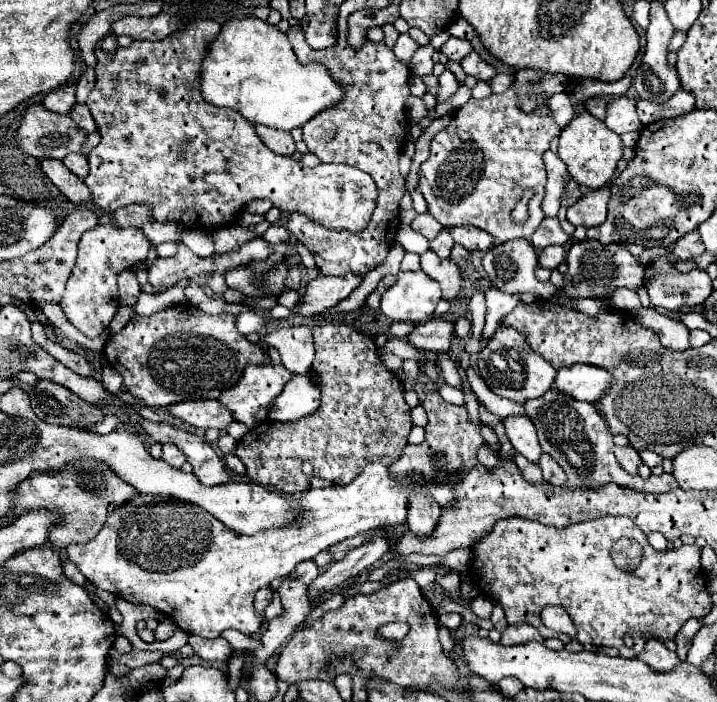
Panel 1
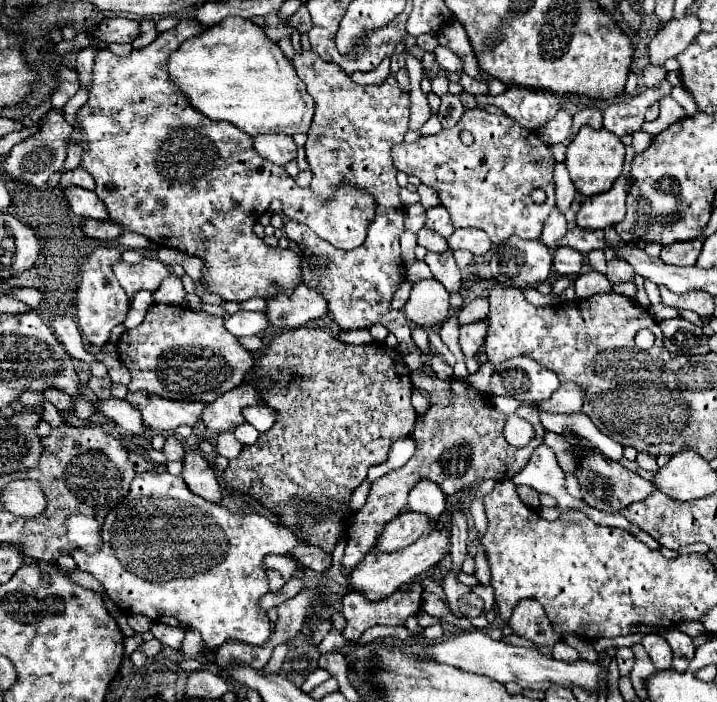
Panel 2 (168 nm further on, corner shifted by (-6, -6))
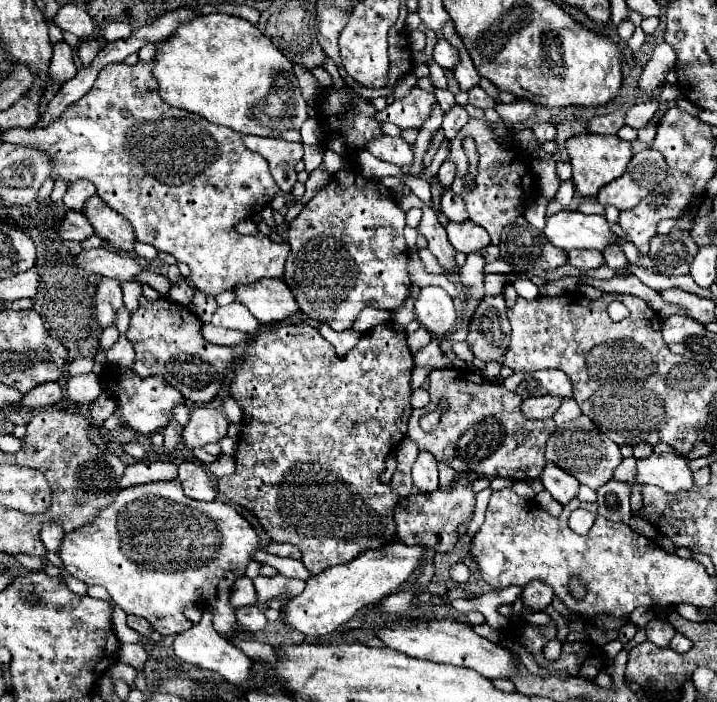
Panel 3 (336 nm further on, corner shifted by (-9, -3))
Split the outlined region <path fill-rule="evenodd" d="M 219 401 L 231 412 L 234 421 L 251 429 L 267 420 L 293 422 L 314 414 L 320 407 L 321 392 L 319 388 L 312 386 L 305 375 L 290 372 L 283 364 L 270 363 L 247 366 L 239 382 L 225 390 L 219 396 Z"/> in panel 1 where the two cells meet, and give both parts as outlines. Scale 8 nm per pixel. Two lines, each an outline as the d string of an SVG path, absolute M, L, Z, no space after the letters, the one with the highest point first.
M268 364L263 366L249 365L240 377L239 382L228 388L219 396L220 403L224 404L234 416L234 421L245 424L247 428L255 428L268 420L273 410L275 400L282 393L284 386L295 376L295 372L290 372L283 364Z
M295 374L276 398L269 421L293 422L318 411L321 392L303 374Z

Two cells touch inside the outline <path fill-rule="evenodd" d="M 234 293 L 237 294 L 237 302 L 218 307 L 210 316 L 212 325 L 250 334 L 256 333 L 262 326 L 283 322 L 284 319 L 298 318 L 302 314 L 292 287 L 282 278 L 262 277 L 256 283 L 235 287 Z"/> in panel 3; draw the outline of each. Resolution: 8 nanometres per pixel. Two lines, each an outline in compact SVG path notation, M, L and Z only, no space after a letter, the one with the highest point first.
M262 277L256 283L235 287L234 293L237 302L245 305L261 326L298 318L302 314L292 287L282 278Z
M239 302L230 305L220 306L210 316L210 322L214 326L242 333L256 333L261 329L261 325L249 312L249 309Z

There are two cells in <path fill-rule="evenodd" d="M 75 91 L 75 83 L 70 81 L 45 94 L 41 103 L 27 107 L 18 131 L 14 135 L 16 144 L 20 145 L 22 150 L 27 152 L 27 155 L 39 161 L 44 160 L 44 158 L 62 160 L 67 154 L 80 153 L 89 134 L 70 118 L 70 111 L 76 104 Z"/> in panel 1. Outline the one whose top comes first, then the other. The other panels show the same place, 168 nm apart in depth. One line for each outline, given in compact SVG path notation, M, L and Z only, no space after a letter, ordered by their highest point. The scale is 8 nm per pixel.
M70 81L67 84L58 87L58 89L45 94L41 103L52 112L70 115L70 111L76 104L75 91L75 83L74 81Z
M42 103L28 106L25 112L14 137L16 144L20 145L22 150L27 152L27 155L39 161L44 160L44 158L62 160L67 154L80 153L89 134L76 125L70 115L52 112Z

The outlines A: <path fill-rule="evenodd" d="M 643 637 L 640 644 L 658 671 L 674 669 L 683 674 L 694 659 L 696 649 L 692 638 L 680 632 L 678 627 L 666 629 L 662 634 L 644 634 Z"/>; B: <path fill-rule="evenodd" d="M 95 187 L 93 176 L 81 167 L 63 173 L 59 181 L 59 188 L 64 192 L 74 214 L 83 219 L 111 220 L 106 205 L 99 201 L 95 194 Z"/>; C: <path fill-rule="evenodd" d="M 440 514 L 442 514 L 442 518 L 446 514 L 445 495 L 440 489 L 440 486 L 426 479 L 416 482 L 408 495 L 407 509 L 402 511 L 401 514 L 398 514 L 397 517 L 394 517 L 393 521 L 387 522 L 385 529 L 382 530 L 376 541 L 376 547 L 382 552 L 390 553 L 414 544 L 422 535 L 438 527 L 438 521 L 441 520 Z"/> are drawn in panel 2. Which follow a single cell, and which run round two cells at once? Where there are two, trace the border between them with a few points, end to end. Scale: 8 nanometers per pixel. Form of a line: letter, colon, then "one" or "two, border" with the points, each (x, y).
A: two, border (662, 634), (672, 652), (671, 668)
B: two, border (63, 191), (73, 185), (94, 191)
C: two, border (407, 509), (409, 508), (438, 520)

